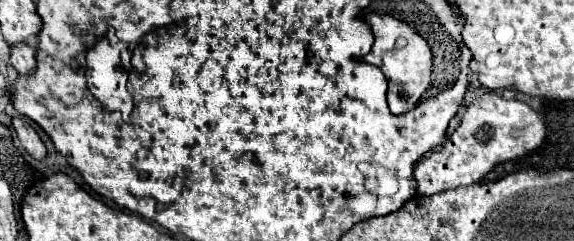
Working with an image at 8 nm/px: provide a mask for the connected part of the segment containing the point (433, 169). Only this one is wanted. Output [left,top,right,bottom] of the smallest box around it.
[413,93,547,195]

